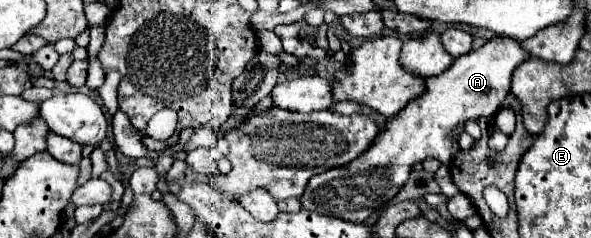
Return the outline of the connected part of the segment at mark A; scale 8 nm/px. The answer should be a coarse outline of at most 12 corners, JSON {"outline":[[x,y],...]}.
{"outline":[[496,36],[426,78],[370,150],[310,178],[302,208],[364,222],[456,128],[494,116],[526,58]]}

